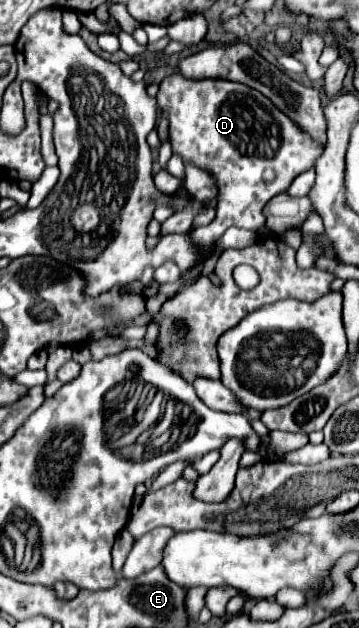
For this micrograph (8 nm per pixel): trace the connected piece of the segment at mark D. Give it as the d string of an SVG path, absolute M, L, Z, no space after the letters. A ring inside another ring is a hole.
M173 72L161 80L163 84L157 102L163 112L169 114L169 136L173 152L183 156L183 160L195 162L199 168L211 170L219 182L217 198L217 218L205 226L191 232L191 240L197 248L203 248L199 264L189 268L175 282L159 284L159 294L146 300L147 312L133 323L146 326L159 311L169 294L175 294L187 280L199 278L205 262L213 256L215 244L223 232L231 226L259 232L265 228L263 208L265 204L285 192L289 184L303 170L311 168L321 154L321 148L295 126L281 110L277 110L269 98L261 92L231 80L193 80L181 72Z

